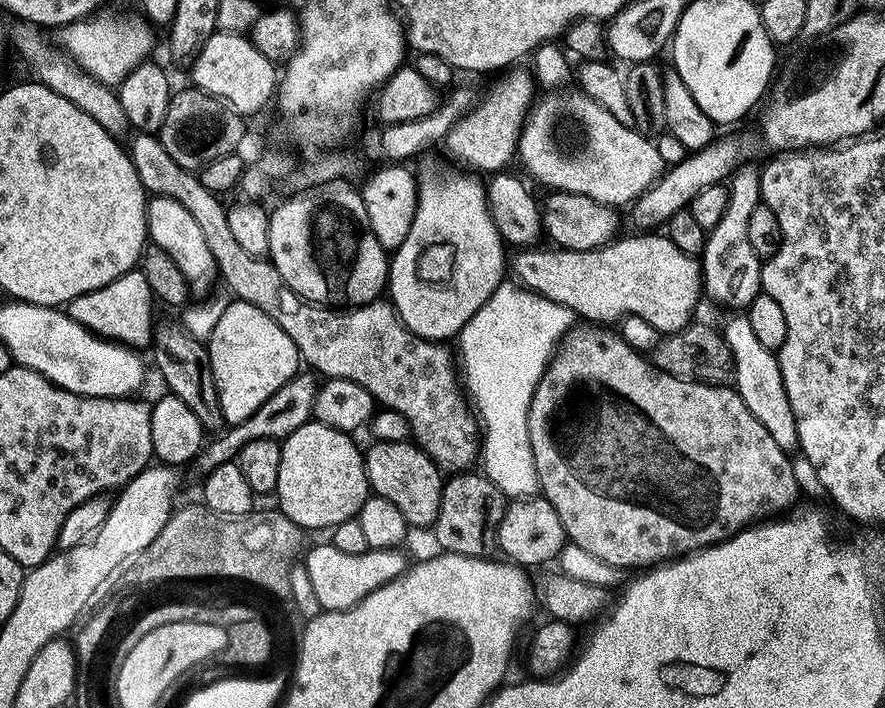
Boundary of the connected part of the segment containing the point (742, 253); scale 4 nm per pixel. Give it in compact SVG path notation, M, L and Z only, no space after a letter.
M748 162L743 163L739 168L735 170L735 172L732 174L731 178L728 182L728 202L727 206L724 208L724 212L719 218L719 222L715 224L715 226L707 233L707 236L705 237L705 244L703 247L703 250L700 254L700 261L701 261L701 277L702 277L702 286L705 290L705 293L716 300L718 303L724 305L724 306L730 306L732 307L732 310L744 310L747 309L749 305L752 304L754 298L758 295L761 295L762 289L761 289L761 270L763 268L763 263L761 260L761 257L758 256L757 252L754 250L754 248L750 244L750 238L749 238L749 224L750 224L750 217L753 214L754 210L756 209L757 205L761 203L760 199L760 177L761 173L760 170L757 170L757 168L752 165L748 164Z

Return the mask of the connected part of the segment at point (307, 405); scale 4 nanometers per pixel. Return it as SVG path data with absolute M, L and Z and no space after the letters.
M303 371L297 373L286 385L280 387L258 408L258 410L243 421L241 424L231 425L223 431L220 437L212 439L201 449L194 461L194 466L201 471L201 475L207 475L220 464L231 463L239 454L246 442L252 442L255 438L266 438L283 440L309 423L313 417L313 404L317 398L317 390L320 382L315 373Z

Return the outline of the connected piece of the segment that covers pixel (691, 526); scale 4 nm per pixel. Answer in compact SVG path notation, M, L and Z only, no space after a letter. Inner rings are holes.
M580 322L569 328L553 352L548 367L534 390L528 411L530 450L538 474L540 492L543 499L548 500L554 510L558 510L565 537L571 543L577 544L589 554L594 554L610 566L623 570L647 570L657 564L695 554L711 544L729 540L743 528L751 528L761 517L772 518L777 514L787 513L793 507L791 504L796 499L801 499L802 489L794 478L789 453L780 448L778 442L774 442L774 434L770 434L770 430L766 430L766 426L762 426L762 422L758 422L758 418L750 414L750 406L742 402L735 387L716 387L664 372L656 368L647 355L629 346L619 331L611 332L612 330L611 327L597 326L592 322Z

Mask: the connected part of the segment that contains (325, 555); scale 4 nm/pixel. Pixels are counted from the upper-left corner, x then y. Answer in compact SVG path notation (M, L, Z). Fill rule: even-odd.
M331 542L310 548L307 549L302 563L310 574L310 582L314 585L314 594L318 594L321 609L330 612L353 608L359 600L378 590L381 584L389 584L406 570L403 551L395 548L374 548L364 553L347 553L336 549Z

